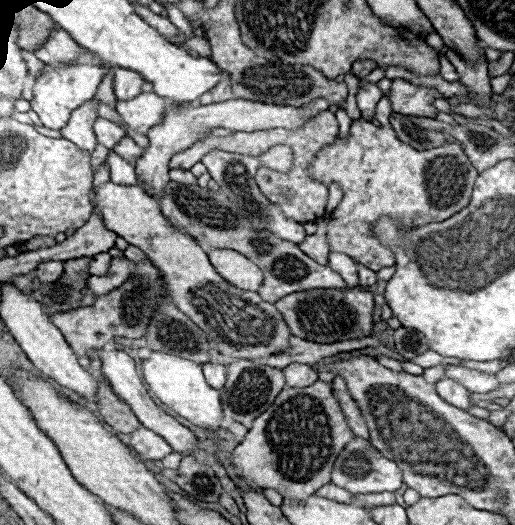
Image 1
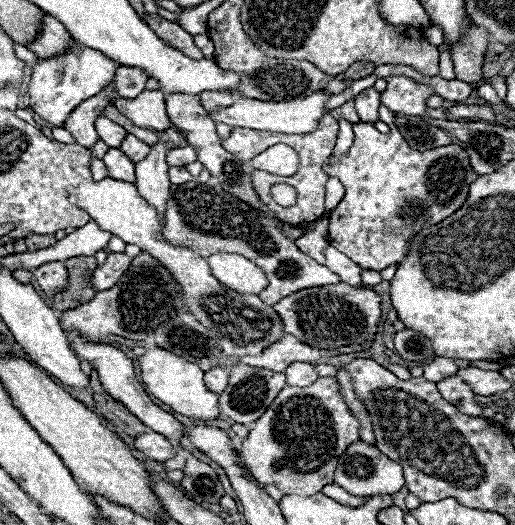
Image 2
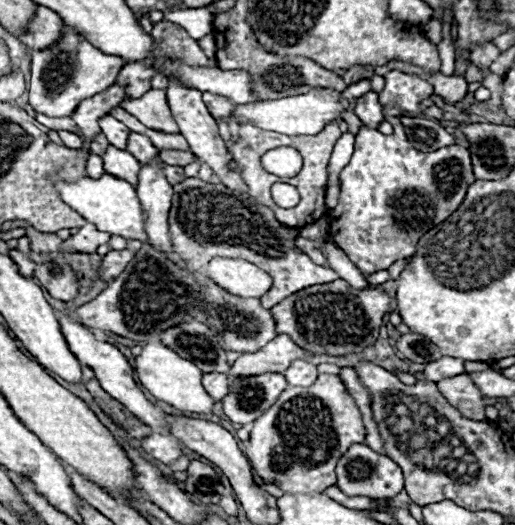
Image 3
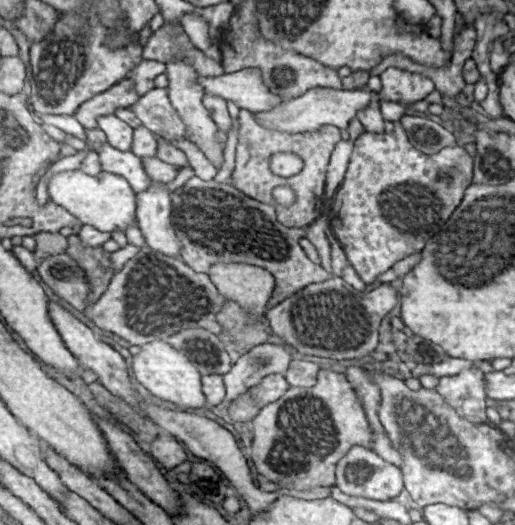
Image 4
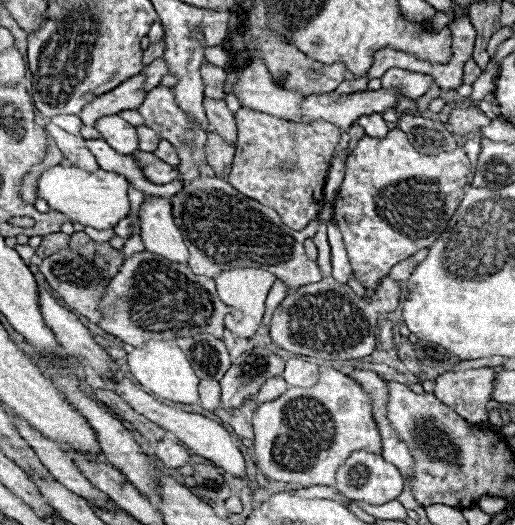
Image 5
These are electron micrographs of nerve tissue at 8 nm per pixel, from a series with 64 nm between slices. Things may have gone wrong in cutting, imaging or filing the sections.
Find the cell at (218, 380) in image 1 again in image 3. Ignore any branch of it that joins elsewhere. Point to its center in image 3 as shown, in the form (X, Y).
(216, 384)

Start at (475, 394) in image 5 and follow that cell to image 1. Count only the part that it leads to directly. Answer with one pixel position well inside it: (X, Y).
(457, 395)

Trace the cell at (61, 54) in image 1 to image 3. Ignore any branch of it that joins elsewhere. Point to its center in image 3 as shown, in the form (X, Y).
(44, 28)

